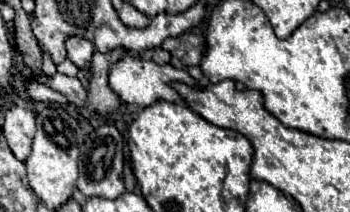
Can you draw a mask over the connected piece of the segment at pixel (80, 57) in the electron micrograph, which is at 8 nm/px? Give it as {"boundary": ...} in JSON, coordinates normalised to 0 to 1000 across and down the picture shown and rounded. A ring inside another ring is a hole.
{"boundary":[[[223,170],[194,179],[189,198],[189,236],[194,236],[194,274],[223,311],[223,321],[251,321],[263,292],[263,255],[269,255],[269,217]]]}

